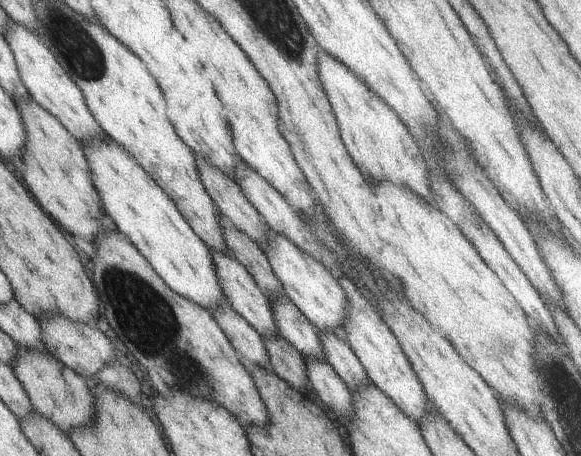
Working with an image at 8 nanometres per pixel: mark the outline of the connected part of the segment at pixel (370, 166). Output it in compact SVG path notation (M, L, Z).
M319 52L317 59L318 77L331 108L333 109L341 140L360 168L369 184L397 183L409 192L435 205L432 195L428 168L421 154L421 147L413 138L400 116L381 100L350 68L325 52Z

